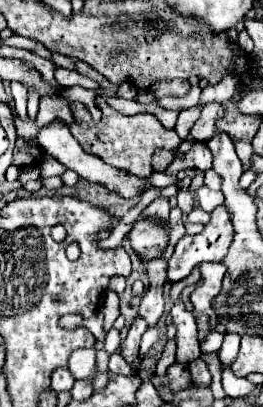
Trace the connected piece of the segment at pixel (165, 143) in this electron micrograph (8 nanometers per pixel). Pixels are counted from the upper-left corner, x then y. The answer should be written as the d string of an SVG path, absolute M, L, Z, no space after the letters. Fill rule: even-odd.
M71 103L71 111L75 117L75 123L71 125L73 135L79 139L81 147L87 153L101 157L105 163L115 165L119 169L129 169L131 173L135 173L137 177L143 177L143 179L153 173L151 157L155 151L159 151L159 149L175 151L179 145L177 133L165 129L157 121L157 117L151 113L139 113L139 115L127 117L127 115L121 115L119 111L115 111L111 107L105 107L101 123L93 123L89 111L81 103Z

